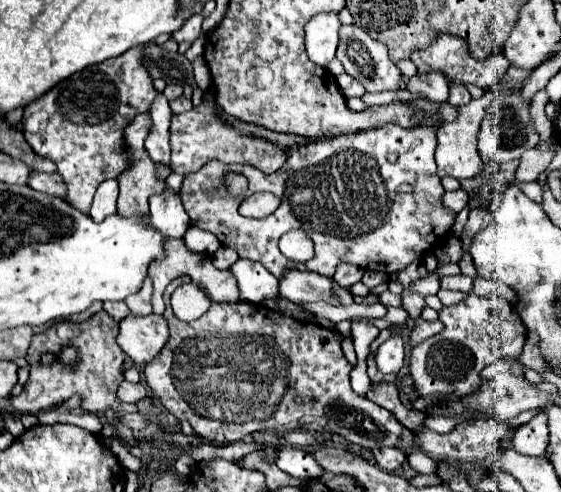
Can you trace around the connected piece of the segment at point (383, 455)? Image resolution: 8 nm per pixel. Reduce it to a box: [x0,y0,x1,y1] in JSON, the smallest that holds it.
[372,448,406,472]

